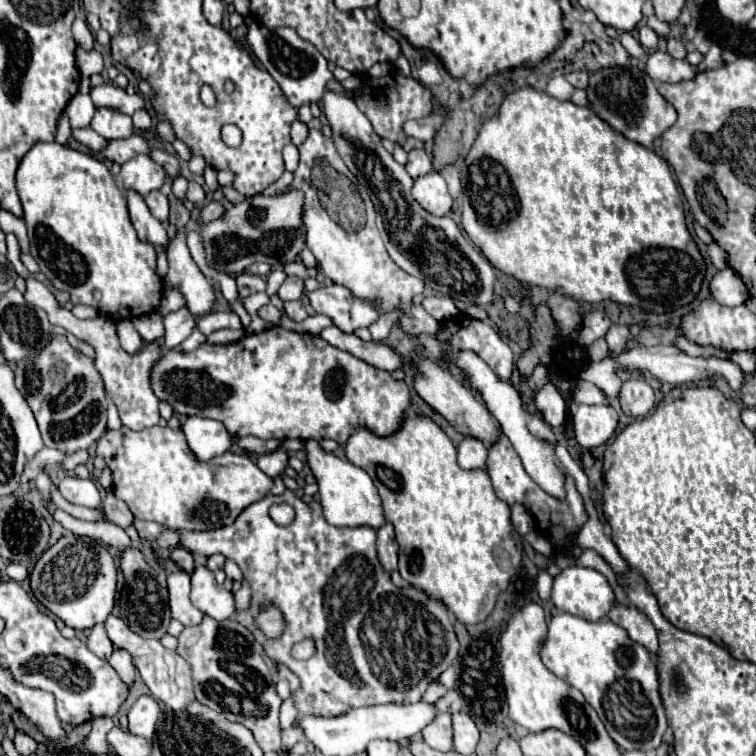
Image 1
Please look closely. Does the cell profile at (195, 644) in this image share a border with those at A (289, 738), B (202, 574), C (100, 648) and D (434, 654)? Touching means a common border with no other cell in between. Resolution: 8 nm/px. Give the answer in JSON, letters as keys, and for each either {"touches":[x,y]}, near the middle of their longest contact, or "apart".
{"A":{"touches":[281,740]},"B":{"touches":[217,619]},"C":"apart","D":{"touches":[255,639]}}

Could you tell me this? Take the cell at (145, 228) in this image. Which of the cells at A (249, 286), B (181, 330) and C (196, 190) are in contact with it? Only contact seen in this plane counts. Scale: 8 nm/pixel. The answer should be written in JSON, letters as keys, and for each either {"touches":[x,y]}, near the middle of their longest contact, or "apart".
{"A":"apart","B":"apart","C":"apart"}

